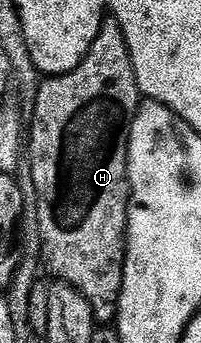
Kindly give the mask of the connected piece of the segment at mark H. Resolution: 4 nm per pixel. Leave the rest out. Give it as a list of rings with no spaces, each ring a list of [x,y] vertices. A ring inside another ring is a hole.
[[[104,19],[101,30],[89,50],[89,54],[73,70],[64,76],[48,76],[39,85],[39,93],[35,95],[33,107],[35,117],[29,120],[29,160],[31,165],[29,171],[33,178],[35,197],[37,198],[37,214],[39,215],[39,239],[43,241],[42,259],[45,261],[45,268],[55,275],[56,281],[71,284],[83,295],[89,303],[100,325],[107,326],[116,319],[119,311],[119,299],[123,289],[123,267],[127,257],[127,205],[131,203],[131,183],[127,173],[127,147],[129,146],[129,134],[131,123],[137,114],[141,103],[141,93],[137,86],[137,74],[133,70],[133,62],[129,54],[129,46],[125,42],[125,34],[115,19]]]

